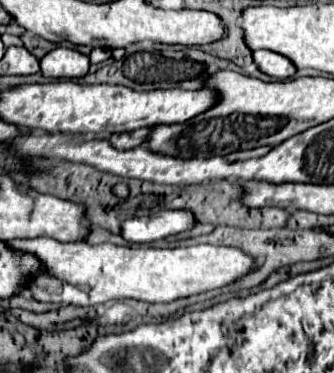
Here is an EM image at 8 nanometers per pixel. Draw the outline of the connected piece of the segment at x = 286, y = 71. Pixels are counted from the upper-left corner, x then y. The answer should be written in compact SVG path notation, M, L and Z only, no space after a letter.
M254 51L252 53L254 63L258 65L258 69L270 77L276 79L290 79L294 77L296 69L292 65L292 61L286 61L286 57L274 53L274 51Z

